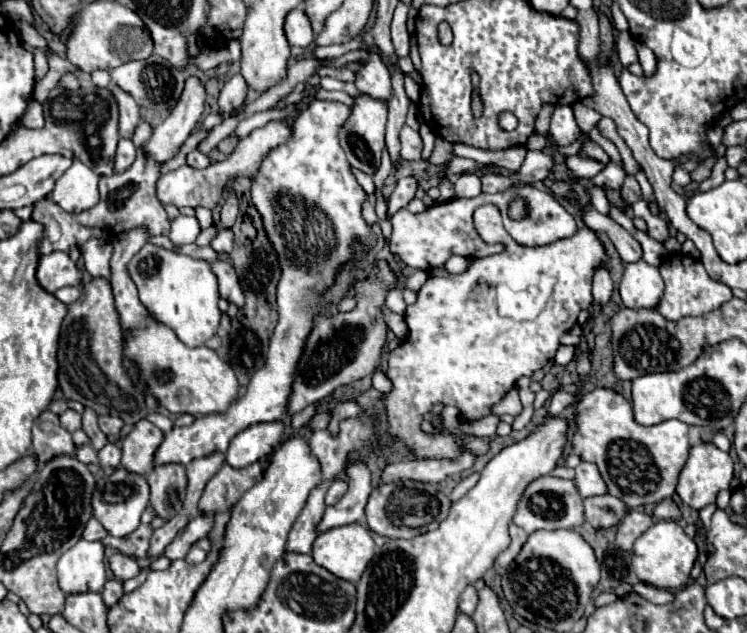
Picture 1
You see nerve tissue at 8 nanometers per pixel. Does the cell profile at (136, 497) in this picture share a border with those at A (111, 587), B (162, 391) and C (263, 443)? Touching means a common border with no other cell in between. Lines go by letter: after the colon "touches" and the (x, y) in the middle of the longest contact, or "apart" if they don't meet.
A: apart
B: apart
C: apart

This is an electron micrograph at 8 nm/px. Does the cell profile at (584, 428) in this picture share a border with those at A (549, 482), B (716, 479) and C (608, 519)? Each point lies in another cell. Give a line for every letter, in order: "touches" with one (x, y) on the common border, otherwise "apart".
A: apart
B: touches (682, 467)
C: touches (619, 499)

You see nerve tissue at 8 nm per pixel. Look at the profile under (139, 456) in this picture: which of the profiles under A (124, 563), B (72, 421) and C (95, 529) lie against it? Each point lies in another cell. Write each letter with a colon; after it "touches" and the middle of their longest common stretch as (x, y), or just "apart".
A: apart
B: apart
C: apart

